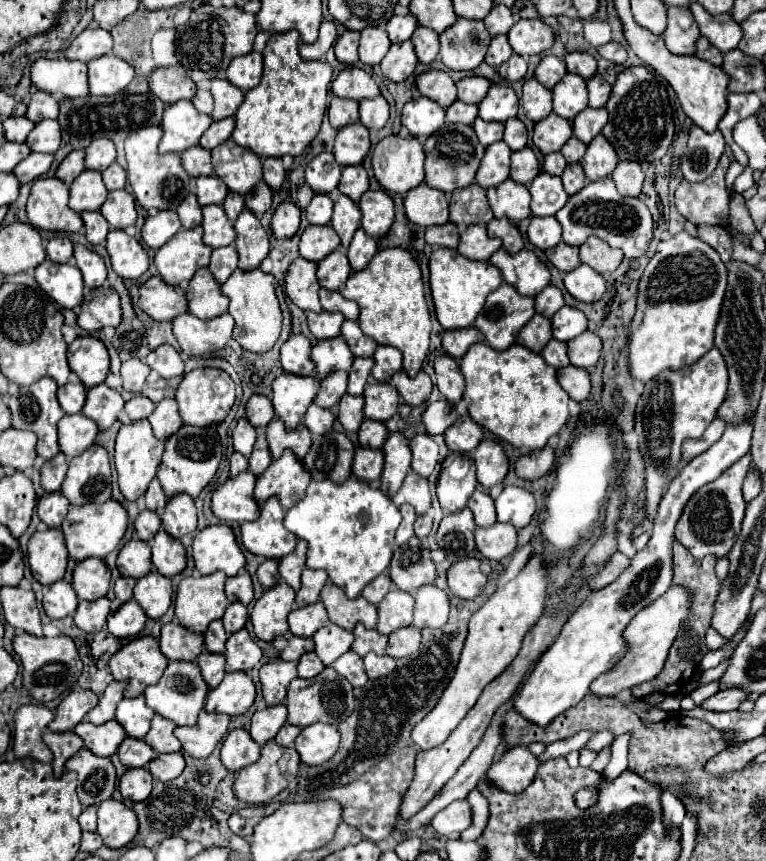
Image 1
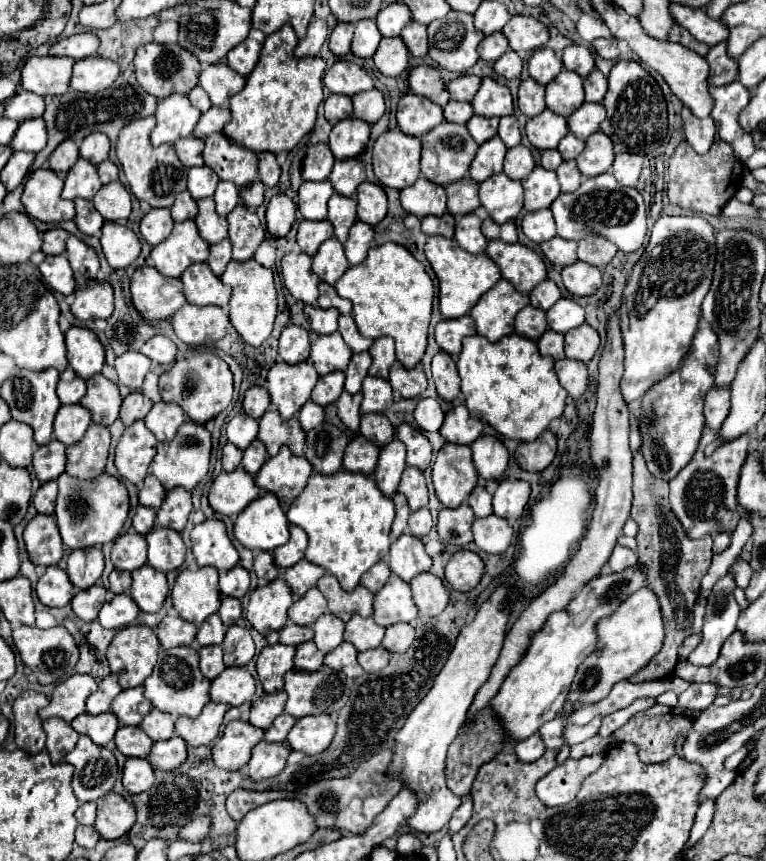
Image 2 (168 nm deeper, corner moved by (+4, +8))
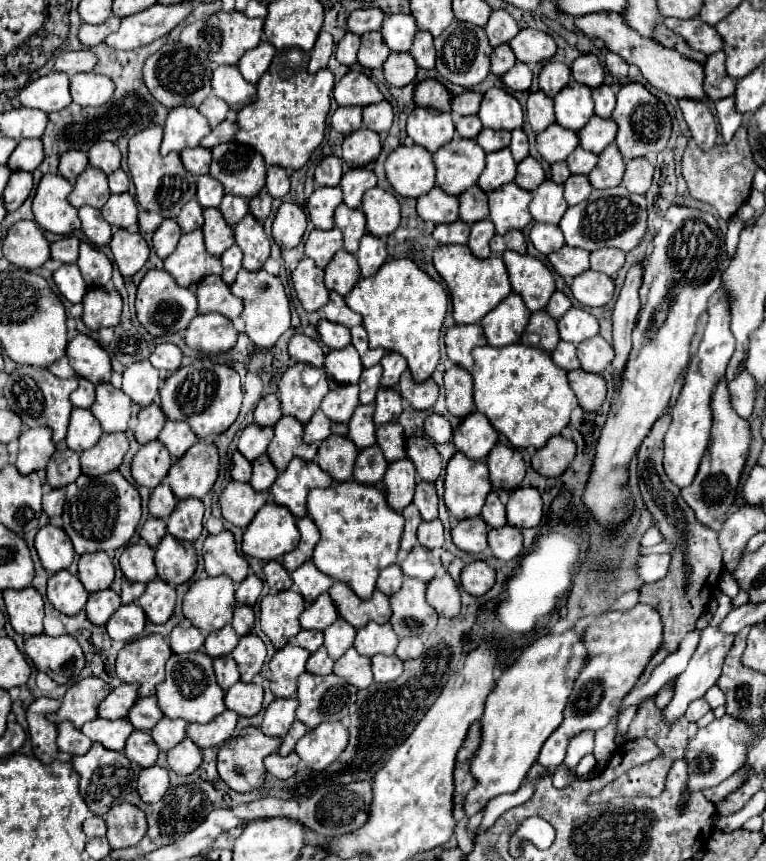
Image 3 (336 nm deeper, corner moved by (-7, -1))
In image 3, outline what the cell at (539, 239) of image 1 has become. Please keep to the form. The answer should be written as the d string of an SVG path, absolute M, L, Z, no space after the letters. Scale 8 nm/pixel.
M535 223L533 229L531 229L531 241L535 245L535 249L543 255L549 255L557 249L563 247L563 233L557 225L541 225L541 223Z

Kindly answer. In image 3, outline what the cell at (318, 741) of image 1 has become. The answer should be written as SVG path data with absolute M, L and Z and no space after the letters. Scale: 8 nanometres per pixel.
M325 723L317 729L309 729L295 745L297 755L313 771L323 771L343 751L349 739L349 731L343 723Z

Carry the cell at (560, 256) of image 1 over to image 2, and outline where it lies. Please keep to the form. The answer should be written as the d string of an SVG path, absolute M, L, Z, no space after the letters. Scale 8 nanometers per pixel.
M554 236L552 240L542 242L540 248L542 248L544 256L546 256L552 264L558 264L558 266L570 266L570 264L576 262L576 242L562 240L562 238Z

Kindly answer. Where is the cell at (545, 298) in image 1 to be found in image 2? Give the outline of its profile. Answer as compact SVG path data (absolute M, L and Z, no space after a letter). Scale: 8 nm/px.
M546 278L542 280L532 292L530 292L530 304L548 304L548 306L534 306L534 308L550 308L552 304L556 304L560 300L560 290L558 286Z

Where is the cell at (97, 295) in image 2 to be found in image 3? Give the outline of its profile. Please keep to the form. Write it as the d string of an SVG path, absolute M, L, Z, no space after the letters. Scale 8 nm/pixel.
M89 289L83 297L83 323L89 329L115 327L121 317L121 305L117 291Z

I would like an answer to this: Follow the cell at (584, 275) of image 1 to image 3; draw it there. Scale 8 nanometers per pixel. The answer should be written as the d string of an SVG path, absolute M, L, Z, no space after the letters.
M585 271L573 279L571 291L581 305L603 307L613 297L615 283L607 275L601 275L597 271Z

